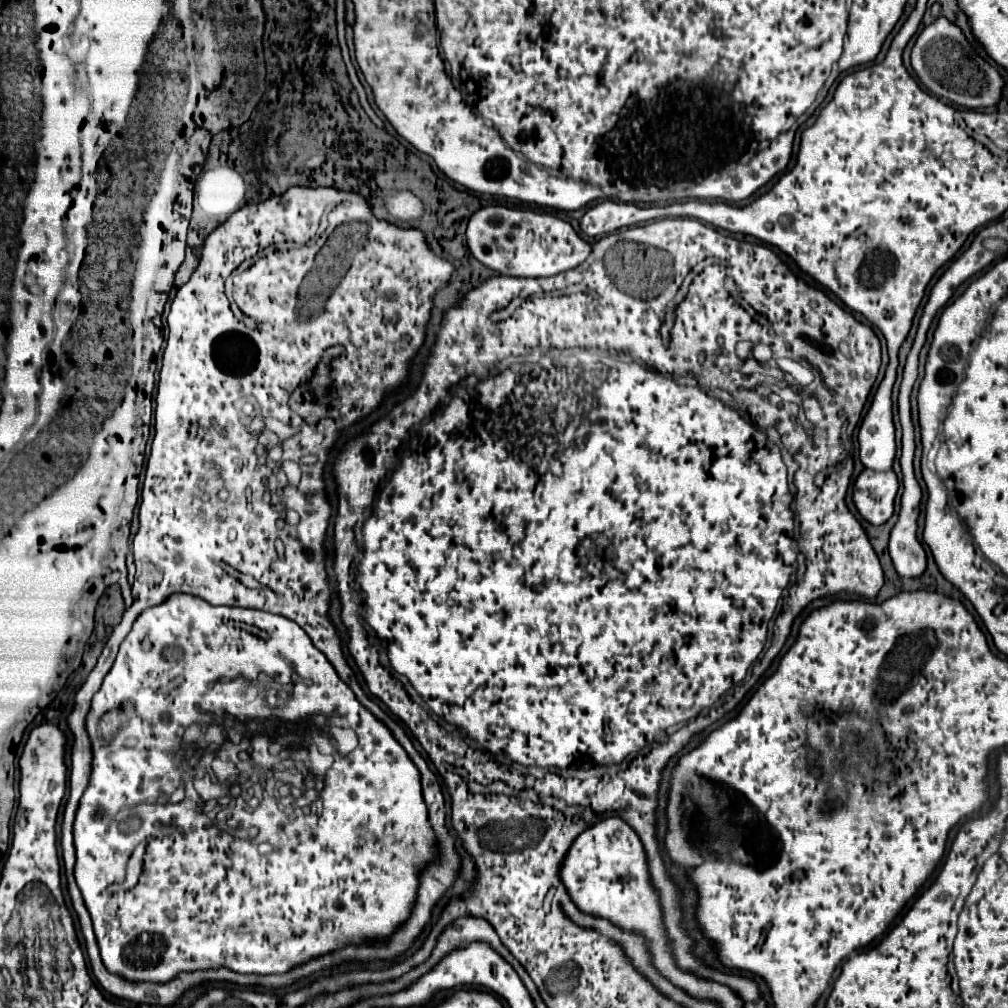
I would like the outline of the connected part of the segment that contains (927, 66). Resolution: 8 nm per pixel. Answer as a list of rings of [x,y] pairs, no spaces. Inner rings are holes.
[[[936,18],[928,28],[920,32],[912,48],[912,68],[920,82],[936,96],[964,106],[964,108],[988,108],[996,106],[1006,88],[1004,76],[986,58],[980,56],[978,48],[968,42],[962,30],[948,18]]]

